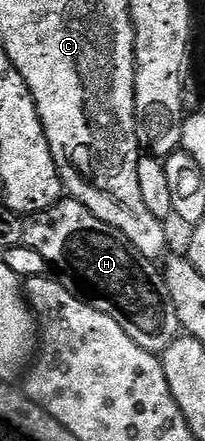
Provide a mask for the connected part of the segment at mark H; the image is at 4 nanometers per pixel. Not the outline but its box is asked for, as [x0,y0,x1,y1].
[22,199,180,355]

